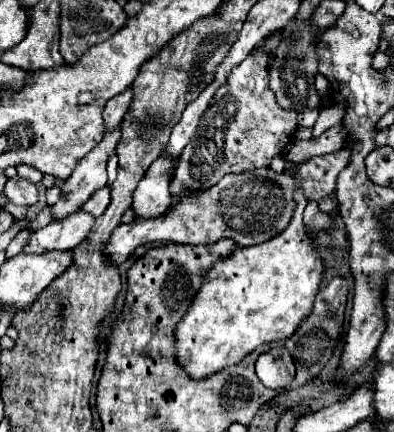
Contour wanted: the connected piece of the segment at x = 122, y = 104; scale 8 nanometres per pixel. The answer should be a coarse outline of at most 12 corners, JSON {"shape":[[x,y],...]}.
{"shape":[[132,89],[112,97],[104,107],[106,131],[120,125]]}

